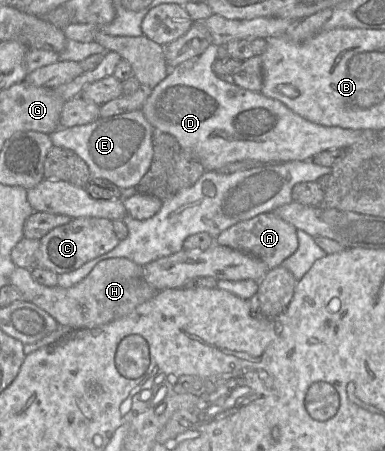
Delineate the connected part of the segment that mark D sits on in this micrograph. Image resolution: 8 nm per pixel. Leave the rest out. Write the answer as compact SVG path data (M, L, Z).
M210 44L201 55L184 61L175 68L170 68L168 75L149 91L141 108L153 128L173 136L180 148L193 155L205 171L216 171L229 163L244 160L255 160L263 164L307 161L323 151L347 149L358 142L364 130L327 127L312 123L278 100L221 80L212 69L217 50L217 45Z

